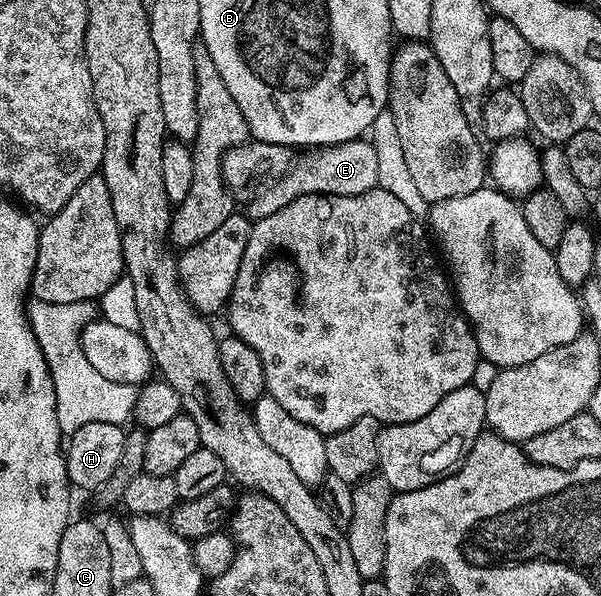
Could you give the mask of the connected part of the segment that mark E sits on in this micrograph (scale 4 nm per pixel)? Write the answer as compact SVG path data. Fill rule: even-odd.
M358 138L342 144L330 144L309 150L296 161L289 172L279 180L281 188L274 192L265 192L249 204L247 215L250 221L262 220L267 214L275 214L298 196L354 196L377 187L379 165L375 159L375 150L368 139Z

